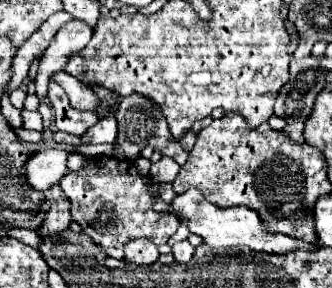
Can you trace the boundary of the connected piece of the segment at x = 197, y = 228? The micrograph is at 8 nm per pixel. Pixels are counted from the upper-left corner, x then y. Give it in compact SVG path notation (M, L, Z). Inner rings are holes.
M196 188L186 190L184 194L176 196L170 204L168 204L168 212L176 214L192 234L200 236L206 244L210 244L212 248L230 248L230 246L248 246L252 250L258 252L268 252L268 254L286 254L298 248L306 248L310 250L312 246L306 246L304 242L298 242L290 236L284 234L270 234L266 232L266 228L262 226L258 214L250 208L244 206L236 206L236 208L218 208L212 202L208 202L202 194L198 194Z

